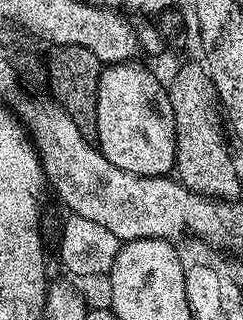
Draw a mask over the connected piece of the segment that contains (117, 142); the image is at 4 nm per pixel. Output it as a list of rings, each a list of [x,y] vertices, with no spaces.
[[[137,61],[115,62],[107,65],[100,76],[96,92],[96,145],[103,156],[116,168],[132,172],[136,176],[161,178],[175,169],[176,124],[172,104],[166,95],[166,86],[158,83],[158,78],[150,70],[137,66]]]

